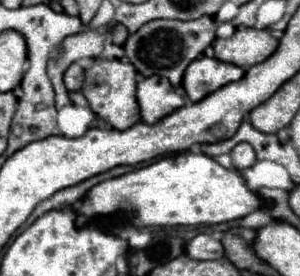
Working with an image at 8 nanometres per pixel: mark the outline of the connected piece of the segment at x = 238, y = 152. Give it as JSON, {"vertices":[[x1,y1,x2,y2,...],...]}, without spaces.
{"vertices":[[238,143,232,149,230,157,232,157,232,163,236,169,246,169,246,167,252,167,256,163,256,153,248,143]]}

